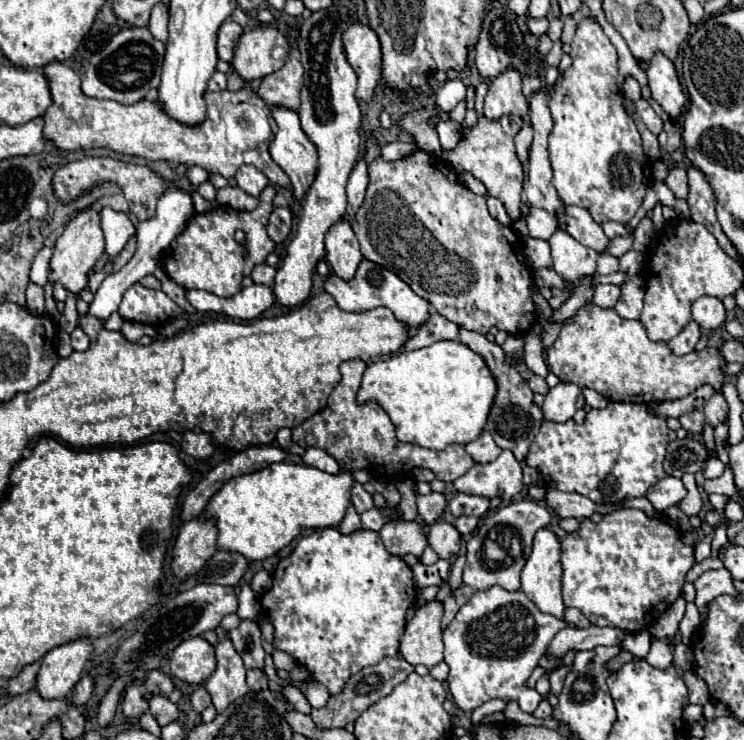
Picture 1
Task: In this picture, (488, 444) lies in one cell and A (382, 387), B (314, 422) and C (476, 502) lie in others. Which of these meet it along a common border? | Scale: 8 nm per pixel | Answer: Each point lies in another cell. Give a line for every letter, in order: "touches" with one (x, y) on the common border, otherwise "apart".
A: touches (475, 438)
B: touches (469, 454)
C: apart

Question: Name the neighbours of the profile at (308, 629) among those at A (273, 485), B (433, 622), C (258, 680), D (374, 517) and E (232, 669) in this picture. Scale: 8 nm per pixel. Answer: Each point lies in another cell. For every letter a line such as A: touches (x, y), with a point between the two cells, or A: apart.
A: touches (323, 527)
B: touches (400, 638)
C: apart
D: touches (370, 529)
E: apart

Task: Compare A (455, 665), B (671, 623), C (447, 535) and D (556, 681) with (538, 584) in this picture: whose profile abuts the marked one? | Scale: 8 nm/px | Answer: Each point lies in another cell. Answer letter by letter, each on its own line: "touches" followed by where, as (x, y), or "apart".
A: touches (538, 607)
B: apart
C: apart
D: apart

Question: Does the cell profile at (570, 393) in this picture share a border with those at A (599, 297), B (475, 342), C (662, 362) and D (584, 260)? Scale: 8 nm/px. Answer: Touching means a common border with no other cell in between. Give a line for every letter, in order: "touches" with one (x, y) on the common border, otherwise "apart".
A: apart
B: touches (542, 413)
C: touches (572, 382)
D: apart

